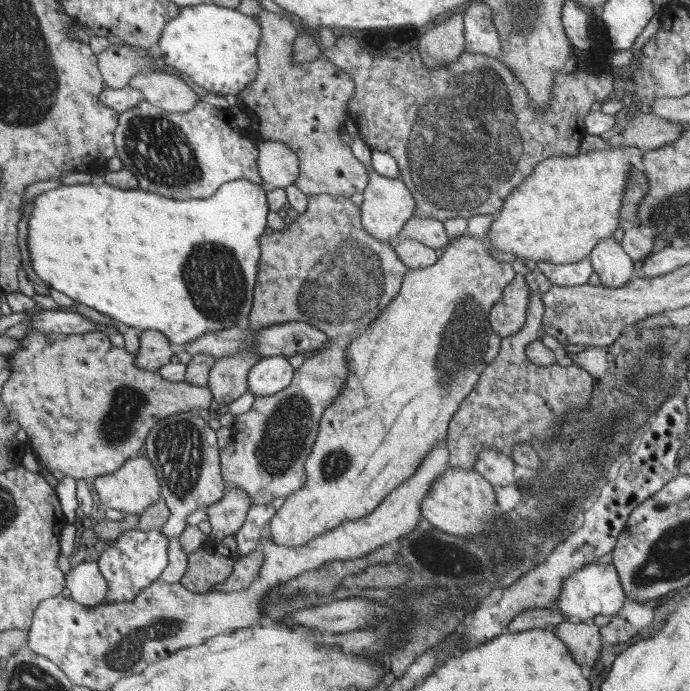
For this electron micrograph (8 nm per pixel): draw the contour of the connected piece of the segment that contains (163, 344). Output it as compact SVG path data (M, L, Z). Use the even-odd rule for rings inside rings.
M144 330L139 336L140 348L136 354L136 365L144 370L157 371L170 363L177 348L164 334L157 330Z

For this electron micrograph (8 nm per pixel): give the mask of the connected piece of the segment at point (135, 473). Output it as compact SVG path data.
M145 456L131 457L118 471L96 477L89 481L93 484L99 499L105 508L114 508L123 513L142 514L148 506L160 498L160 485L157 469Z

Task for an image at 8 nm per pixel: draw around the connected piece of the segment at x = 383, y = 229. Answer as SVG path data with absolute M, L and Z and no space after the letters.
M352 137L352 139L354 154L363 158L369 169L369 184L362 192L364 200L360 206L360 224L366 233L371 234L378 241L395 245L398 242L399 234L405 228L405 224L409 222L410 218L413 218L414 214L417 214L416 198L400 177L391 179L377 173L370 166L370 146L360 138Z

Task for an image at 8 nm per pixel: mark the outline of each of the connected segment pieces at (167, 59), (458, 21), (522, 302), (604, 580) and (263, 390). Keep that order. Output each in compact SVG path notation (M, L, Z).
M209 2L178 8L177 18L166 23L157 44L163 62L184 72L194 84L216 95L238 95L257 78L257 49L262 32L253 16Z
M455 13L421 36L418 53L423 64L435 68L456 62L465 51L465 23L462 13Z
M517 274L503 292L503 299L492 306L489 320L501 338L514 336L526 323L531 290L524 277Z
M586 564L569 577L563 579L559 597L555 600L555 608L568 620L582 622L587 618L594 618L598 614L613 616L619 614L627 601L621 577L615 566L608 564Z
M283 356L262 357L249 372L250 393L272 396L290 385L295 369Z

